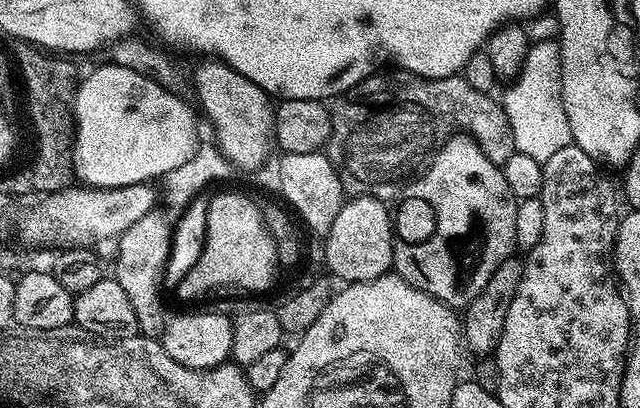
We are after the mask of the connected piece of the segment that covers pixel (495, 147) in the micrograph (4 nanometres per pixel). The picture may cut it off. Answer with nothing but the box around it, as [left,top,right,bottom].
[325,69,515,189]

